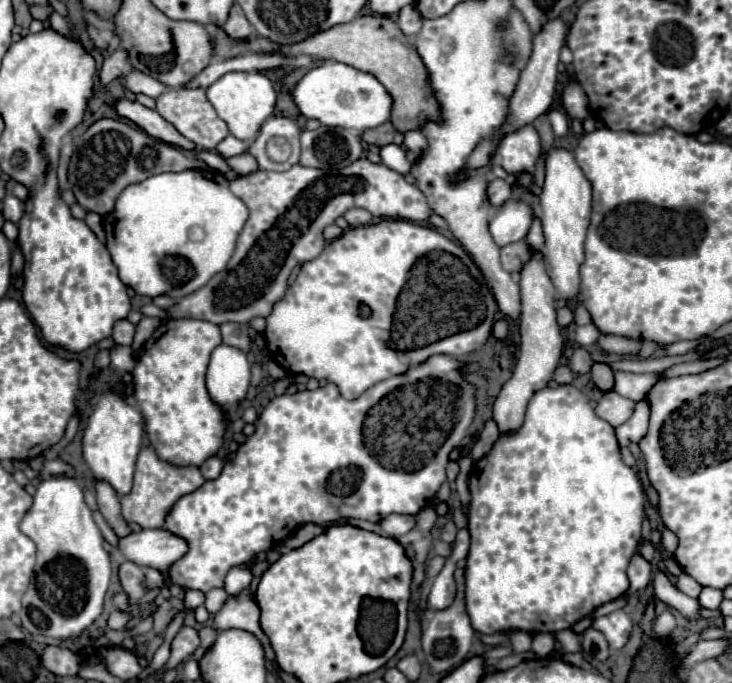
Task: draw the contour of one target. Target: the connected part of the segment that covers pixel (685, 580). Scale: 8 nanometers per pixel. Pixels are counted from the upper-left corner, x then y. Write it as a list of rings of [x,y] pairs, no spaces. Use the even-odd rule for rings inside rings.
[[[682,573],[682,575],[678,577],[676,587],[678,587],[682,593],[690,595],[690,597],[698,597],[700,591],[702,591],[702,585],[698,585],[698,583],[696,583],[690,575],[686,575],[686,573]]]

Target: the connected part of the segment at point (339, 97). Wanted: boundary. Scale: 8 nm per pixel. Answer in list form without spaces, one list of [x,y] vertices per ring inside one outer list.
[[[326,61],[308,71],[294,87],[292,101],[306,119],[316,119],[328,127],[344,127],[354,131],[364,131],[386,123],[392,107],[390,95],[374,75],[336,61]]]

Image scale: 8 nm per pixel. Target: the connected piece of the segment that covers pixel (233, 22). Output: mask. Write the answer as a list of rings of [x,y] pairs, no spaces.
[[[236,3],[232,5],[228,21],[224,23],[224,31],[230,33],[230,37],[234,37],[234,39],[250,37],[254,33],[254,27],[250,25],[250,21],[246,21],[246,15],[242,13],[242,9]]]

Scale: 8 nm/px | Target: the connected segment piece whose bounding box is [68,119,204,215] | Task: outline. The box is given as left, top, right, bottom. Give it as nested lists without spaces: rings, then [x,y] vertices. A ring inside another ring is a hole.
[[[100,119],[82,135],[76,145],[76,151],[70,159],[68,181],[70,189],[84,209],[94,211],[98,215],[108,215],[114,211],[114,203],[118,195],[132,183],[140,183],[152,175],[170,173],[170,171],[186,171],[204,167],[198,159],[188,159],[174,145],[162,143],[160,139],[150,137],[136,125],[122,123],[116,119]]]

